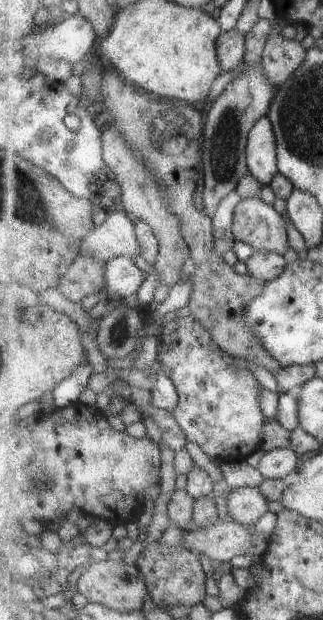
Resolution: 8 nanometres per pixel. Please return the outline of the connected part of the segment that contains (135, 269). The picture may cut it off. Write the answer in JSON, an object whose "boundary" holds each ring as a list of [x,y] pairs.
{"boundary":[[[118,257],[107,263],[107,286],[103,292],[118,303],[125,297],[136,297],[136,292],[142,288],[144,276],[142,263],[128,257]]]}

